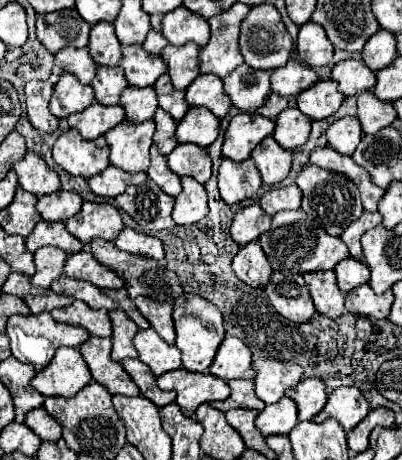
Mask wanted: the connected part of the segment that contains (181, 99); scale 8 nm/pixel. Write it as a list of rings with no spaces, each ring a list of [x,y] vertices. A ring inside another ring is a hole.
[[[167,74],[159,76],[159,80],[155,82],[155,92],[157,92],[157,100],[159,100],[159,106],[169,112],[177,122],[183,120],[183,116],[187,114],[189,110],[189,104],[185,104],[185,96],[181,90],[175,90],[171,86],[171,80]]]

